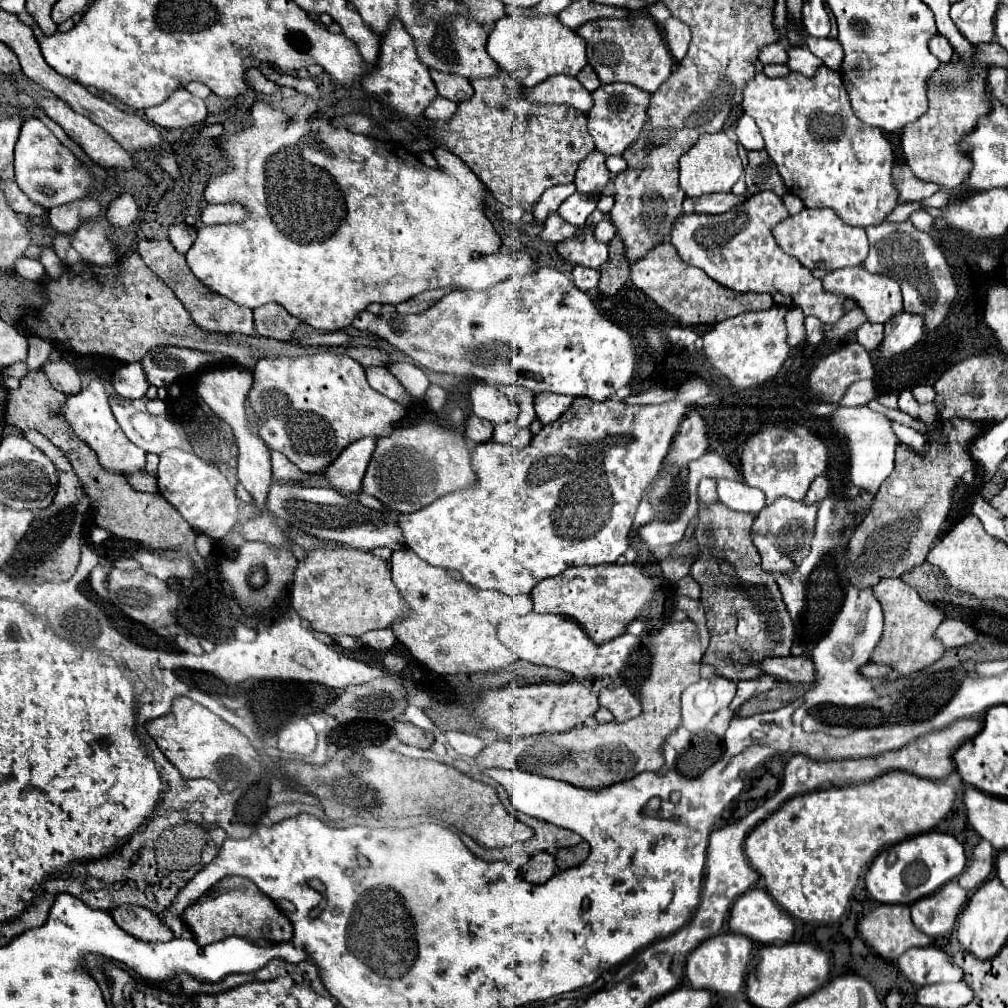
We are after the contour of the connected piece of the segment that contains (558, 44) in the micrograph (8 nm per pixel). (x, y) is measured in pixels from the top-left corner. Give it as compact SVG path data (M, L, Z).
M508 15L492 27L486 43L488 55L506 69L522 87L534 87L552 75L576 77L586 65L586 41L564 27L558 17L520 17Z

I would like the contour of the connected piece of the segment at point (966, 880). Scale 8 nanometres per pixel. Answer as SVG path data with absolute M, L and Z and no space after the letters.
M980 839L980 843L972 853L970 865L958 877L960 887L964 887L966 891L974 891L976 887L980 887L990 877L992 865L994 865L994 847L990 847L990 843L986 843L984 839Z

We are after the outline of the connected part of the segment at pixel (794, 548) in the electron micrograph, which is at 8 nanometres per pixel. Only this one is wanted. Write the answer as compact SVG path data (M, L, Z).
M776 499L766 505L752 525L752 541L762 557L762 569L772 575L794 575L802 559L810 551L810 541L814 537L818 505L808 505L794 499Z

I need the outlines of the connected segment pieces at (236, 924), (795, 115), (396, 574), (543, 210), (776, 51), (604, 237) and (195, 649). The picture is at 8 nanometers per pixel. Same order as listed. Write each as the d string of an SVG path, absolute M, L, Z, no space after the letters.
M224 877L218 881L198 903L192 903L184 911L182 921L192 931L198 945L210 945L230 935L238 935L254 943L282 943L290 941L294 935L292 923L284 917L284 913L266 895L262 895L252 881L244 877Z
M818 67L818 75L814 75L814 79L806 79L794 71L780 79L770 79L760 73L748 81L742 107L744 113L750 115L760 127L766 141L766 151L776 163L788 193L800 197L806 207L830 207L844 223L854 227L870 227L882 223L898 205L898 189L892 183L894 153L890 141L880 129L862 123L852 113L850 99L842 87L840 75L830 67Z
M410 549L394 551L390 565L392 581L412 607L412 615L400 623L394 623L392 631L428 669L440 675L484 673L502 671L520 661L514 651L498 641L496 629L504 619L530 613L534 609L530 595L508 597L500 591L470 587L470 583L462 579L452 579L446 569L428 565Z
M570 183L570 185L556 185L556 187L546 189L544 195L538 199L538 203L532 207L532 211L536 213L536 223L544 223L546 217L550 213L554 213L560 207L560 203L566 197L570 197L574 191L576 191L574 183Z
M774 43L770 47L764 47L758 55L762 65L786 65L786 47L784 43Z
M608 219L600 221L598 225L594 225L594 237L596 237L598 241L602 241L602 243L610 243L614 235L616 235L616 229L614 229L614 225L612 225Z
M180 633L180 635L176 637L176 645L178 645L182 651L188 651L188 653L192 653L192 655L202 655L202 653L204 653L198 637L192 635L192 633Z

